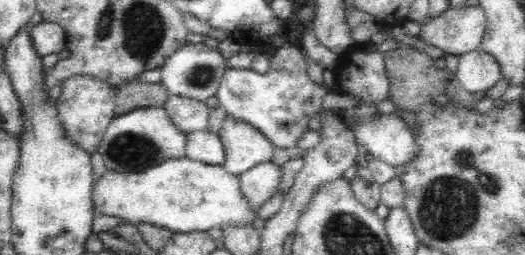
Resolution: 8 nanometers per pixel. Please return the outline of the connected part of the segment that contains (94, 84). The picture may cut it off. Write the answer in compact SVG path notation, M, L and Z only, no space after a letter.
M73 75L60 82L60 90L61 94L56 99L54 107L60 117L64 135L75 148L80 148L89 156L93 156L95 152L99 152L107 127L117 115L117 88L105 79L91 75Z

